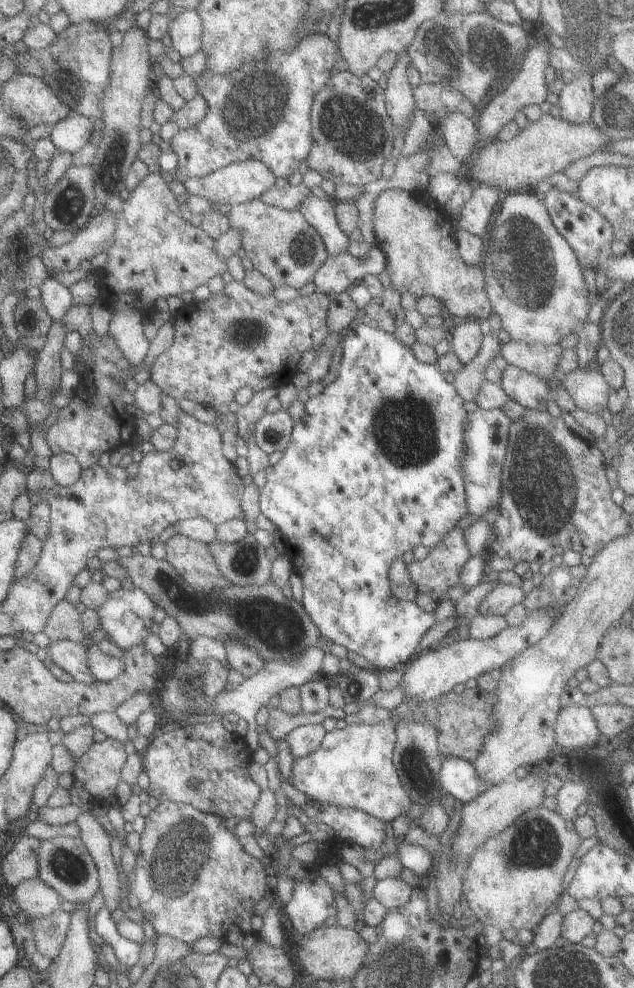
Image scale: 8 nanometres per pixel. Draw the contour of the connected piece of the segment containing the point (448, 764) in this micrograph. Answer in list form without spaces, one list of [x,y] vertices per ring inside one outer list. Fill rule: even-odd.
[[[442,757],[437,773],[441,788],[455,800],[466,803],[490,787],[474,771],[473,765],[459,757]]]

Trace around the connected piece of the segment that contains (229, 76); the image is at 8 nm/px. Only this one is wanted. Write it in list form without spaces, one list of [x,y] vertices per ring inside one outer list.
[[[313,33],[298,40],[290,49],[271,51],[262,59],[244,62],[234,71],[213,74],[204,70],[194,79],[197,95],[206,102],[203,118],[190,127],[178,129],[169,139],[170,151],[177,156],[177,165],[173,170],[175,178],[182,183],[191,177],[204,177],[235,161],[257,159],[267,166],[274,178],[287,179],[310,151],[310,106],[314,94],[321,90],[334,72],[337,50],[325,33]]]

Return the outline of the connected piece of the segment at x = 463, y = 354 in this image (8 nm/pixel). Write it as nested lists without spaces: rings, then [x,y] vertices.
[[[468,319],[465,322],[462,320],[452,322],[453,330],[448,331],[447,341],[450,351],[454,352],[459,362],[464,365],[479,350],[483,338],[481,331],[479,331],[479,321]]]

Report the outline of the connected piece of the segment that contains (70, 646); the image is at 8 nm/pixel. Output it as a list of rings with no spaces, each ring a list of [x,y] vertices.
[[[61,639],[50,642],[46,646],[46,653],[52,664],[68,672],[73,681],[86,685],[95,681],[86,667],[86,647],[81,641]]]

